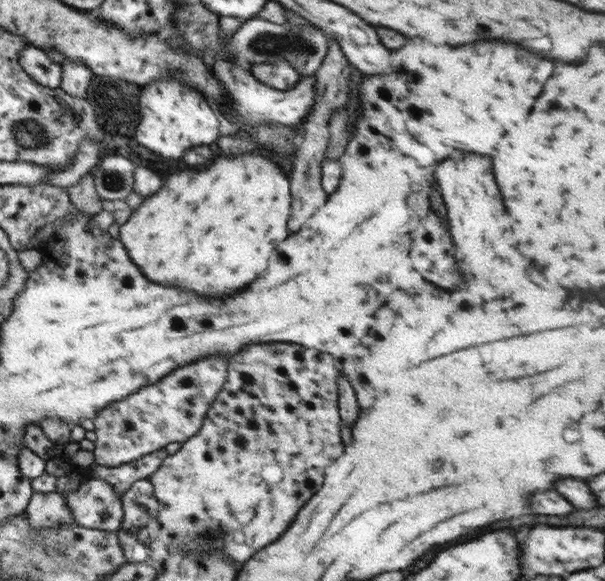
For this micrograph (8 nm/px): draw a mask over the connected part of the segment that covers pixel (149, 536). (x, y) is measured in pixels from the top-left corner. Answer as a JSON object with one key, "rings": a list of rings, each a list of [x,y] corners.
{"rings":[[[151,479],[139,480],[123,498],[126,518],[122,529],[136,535],[142,543],[156,543],[162,523],[161,503],[155,491],[155,484]]]}

